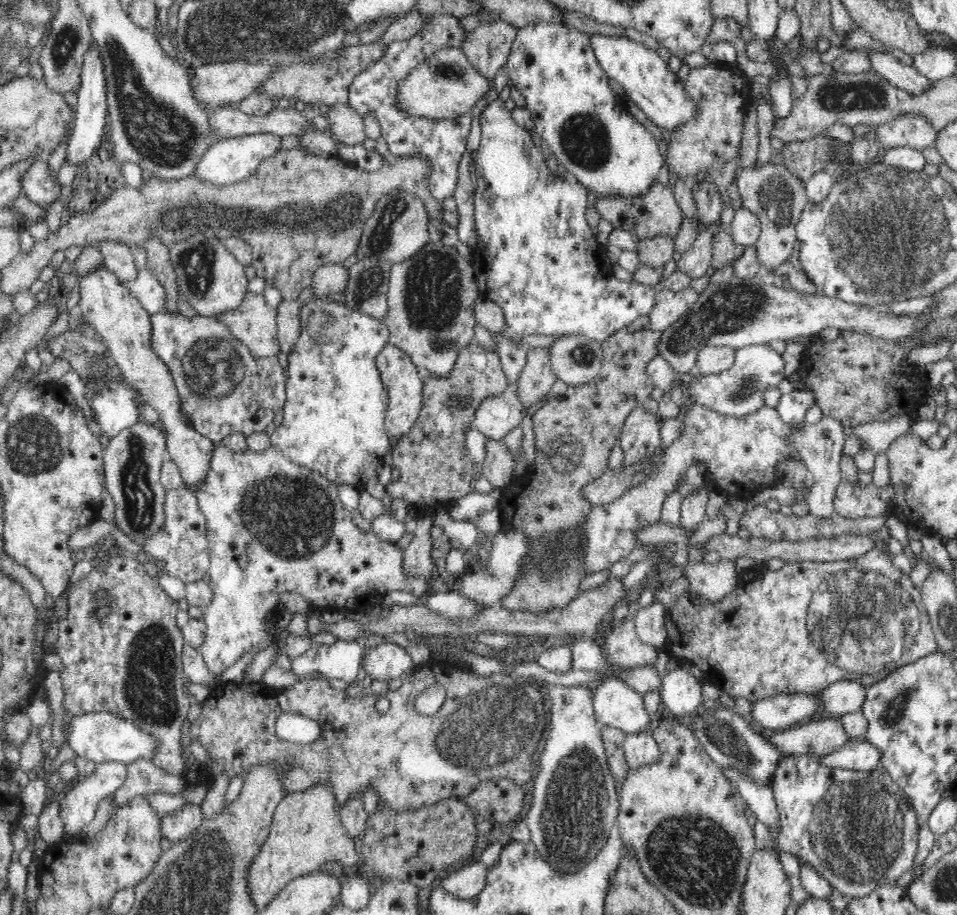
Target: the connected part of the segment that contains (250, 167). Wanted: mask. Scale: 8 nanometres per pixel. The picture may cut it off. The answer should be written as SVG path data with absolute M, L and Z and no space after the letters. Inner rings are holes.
M250 133L218 140L206 150L192 175L217 187L229 186L254 173L263 160L278 151L280 140L281 136L274 133Z

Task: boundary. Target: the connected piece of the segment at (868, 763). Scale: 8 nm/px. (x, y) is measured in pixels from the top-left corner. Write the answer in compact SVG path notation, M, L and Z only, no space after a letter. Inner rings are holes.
M850 740L844 747L823 757L826 765L870 771L881 767L881 756L880 749L868 741Z

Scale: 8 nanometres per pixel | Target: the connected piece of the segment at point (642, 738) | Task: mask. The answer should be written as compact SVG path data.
M650 731L627 734L623 748L629 770L640 768L645 764L658 762L660 750Z

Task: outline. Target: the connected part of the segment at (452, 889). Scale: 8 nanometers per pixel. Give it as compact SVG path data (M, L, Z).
M476 861L461 872L442 880L442 887L458 899L476 899L487 884L488 868L481 861Z

